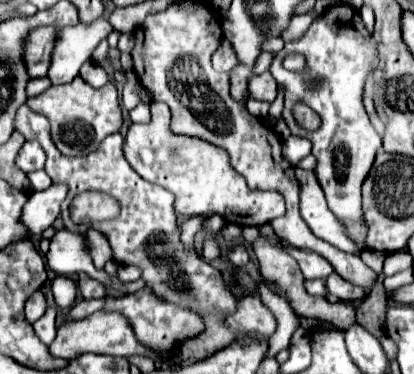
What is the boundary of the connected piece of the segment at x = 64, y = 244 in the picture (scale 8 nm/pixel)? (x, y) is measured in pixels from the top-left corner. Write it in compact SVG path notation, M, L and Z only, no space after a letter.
M62 228L50 240L50 250L46 254L48 266L62 276L88 272L90 276L96 276L96 280L106 282L108 278L104 270L96 270L90 256L84 250L86 250L86 238Z

